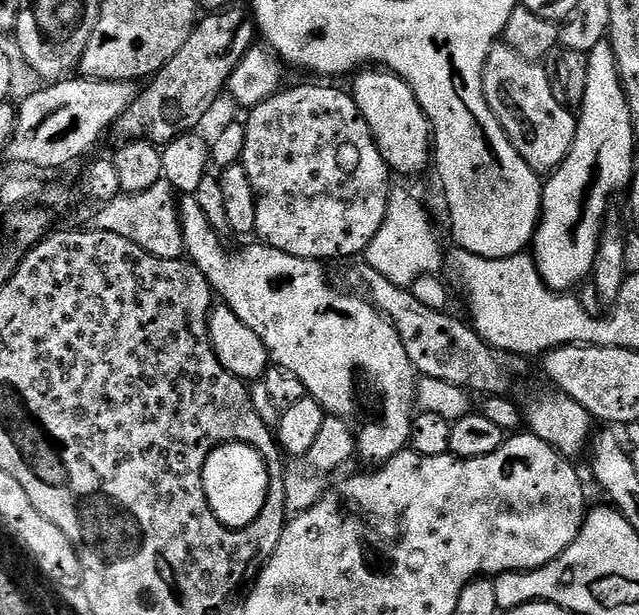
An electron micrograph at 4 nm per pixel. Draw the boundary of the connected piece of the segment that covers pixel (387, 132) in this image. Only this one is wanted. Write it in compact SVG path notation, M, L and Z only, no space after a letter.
M381 67L363 68L354 79L354 102L356 107L360 107L360 115L364 115L364 123L368 123L368 131L372 131L372 139L380 155L384 155L387 167L395 174L403 173L406 177L414 177L431 168L430 121L424 115L416 95L412 95L412 87L408 87L402 77Z

